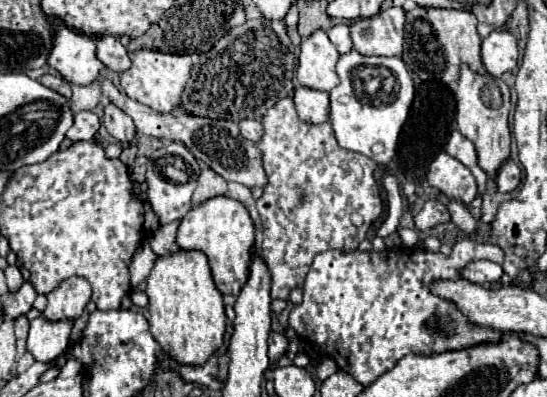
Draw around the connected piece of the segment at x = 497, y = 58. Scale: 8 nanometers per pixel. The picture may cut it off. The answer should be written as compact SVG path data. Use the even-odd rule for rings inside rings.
M509 30L491 32L481 44L481 58L483 58L485 70L493 78L499 78L503 72L513 70L519 58L515 36Z

